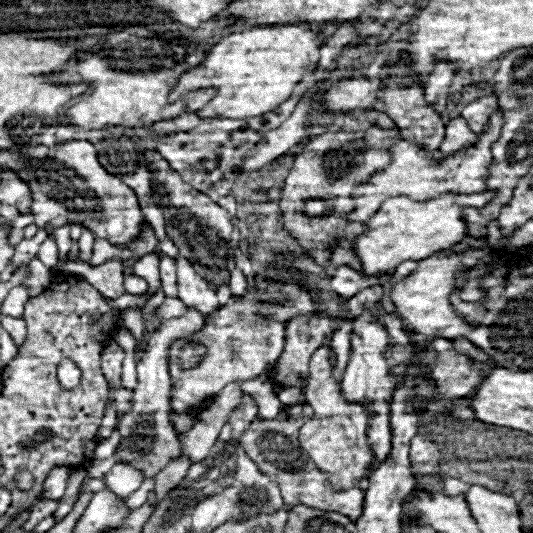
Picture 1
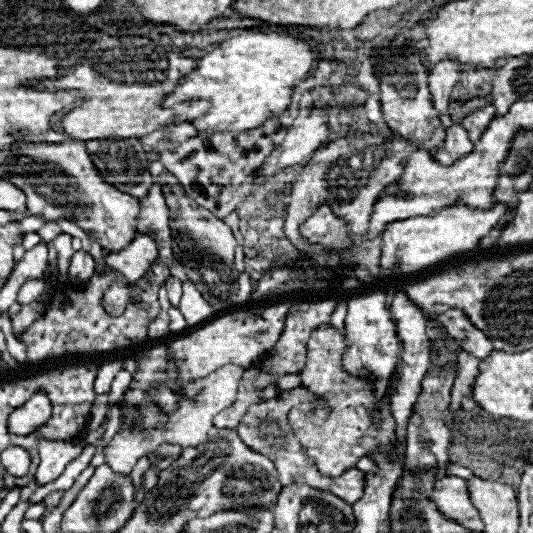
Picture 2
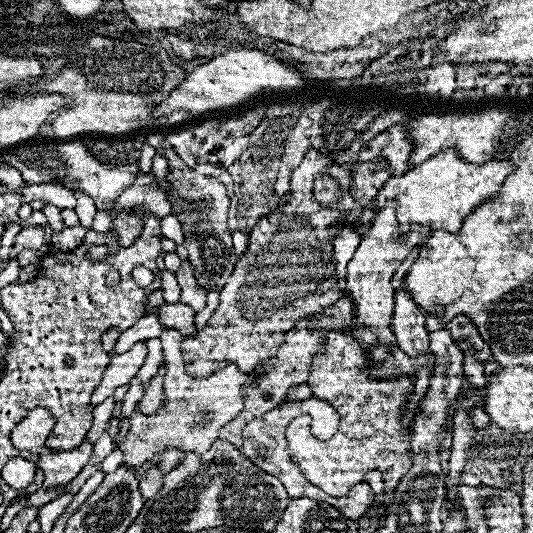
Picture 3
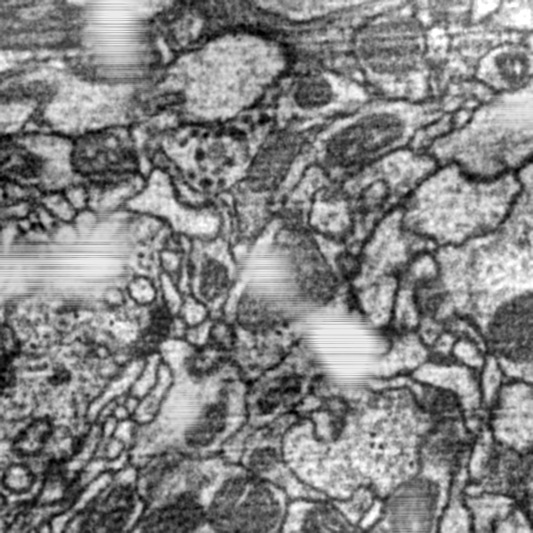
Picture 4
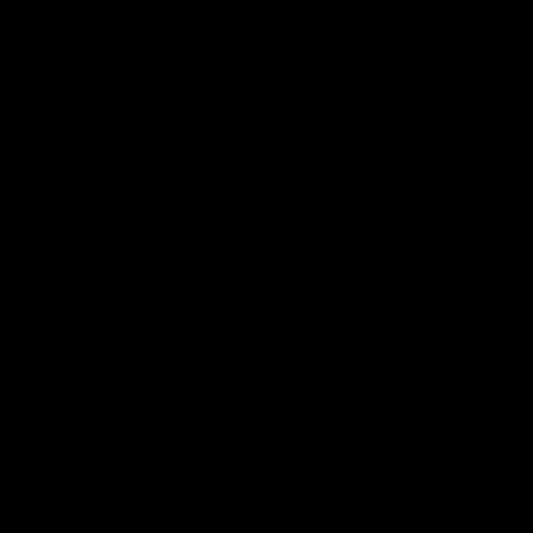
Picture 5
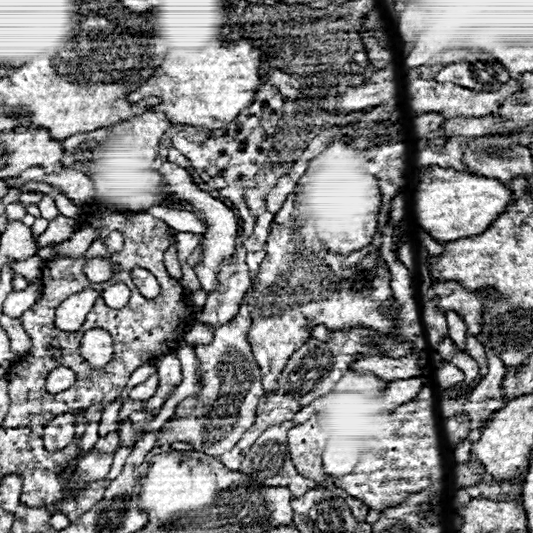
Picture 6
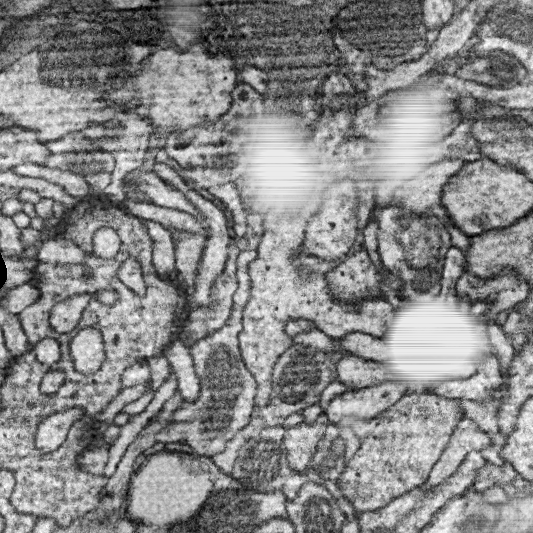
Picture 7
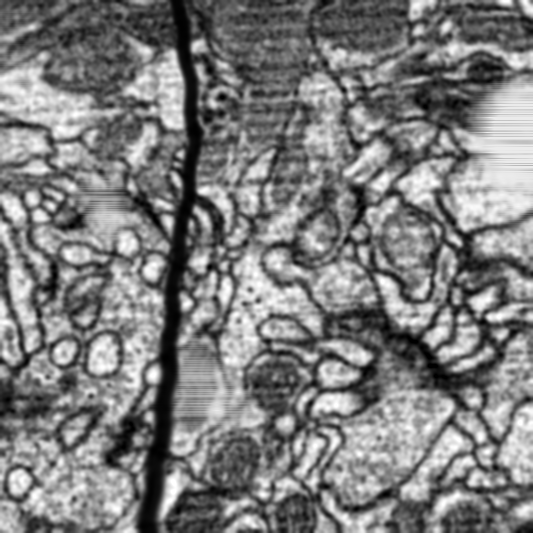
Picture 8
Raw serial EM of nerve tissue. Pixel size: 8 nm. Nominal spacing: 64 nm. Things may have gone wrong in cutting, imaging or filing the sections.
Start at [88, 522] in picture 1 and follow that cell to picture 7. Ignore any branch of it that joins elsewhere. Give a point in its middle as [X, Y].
[109, 523]

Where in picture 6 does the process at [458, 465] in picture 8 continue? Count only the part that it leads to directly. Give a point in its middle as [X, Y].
[410, 527]

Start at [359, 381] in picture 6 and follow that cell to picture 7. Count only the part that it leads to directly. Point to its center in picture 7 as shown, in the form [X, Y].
[335, 389]

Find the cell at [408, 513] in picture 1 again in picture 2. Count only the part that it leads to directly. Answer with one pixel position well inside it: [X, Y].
[452, 496]

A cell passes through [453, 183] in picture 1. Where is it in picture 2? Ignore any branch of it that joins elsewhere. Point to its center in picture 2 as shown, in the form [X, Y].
[426, 185]

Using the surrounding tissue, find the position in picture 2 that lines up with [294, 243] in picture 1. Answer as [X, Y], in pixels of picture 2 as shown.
[299, 264]

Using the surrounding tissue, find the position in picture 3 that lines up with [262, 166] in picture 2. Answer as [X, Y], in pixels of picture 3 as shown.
[256, 123]

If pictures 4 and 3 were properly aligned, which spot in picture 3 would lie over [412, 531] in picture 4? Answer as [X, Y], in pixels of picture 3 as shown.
[412, 526]

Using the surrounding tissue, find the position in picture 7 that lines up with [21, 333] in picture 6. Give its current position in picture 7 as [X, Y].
[16, 334]

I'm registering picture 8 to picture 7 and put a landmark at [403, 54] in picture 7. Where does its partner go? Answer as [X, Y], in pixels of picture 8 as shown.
[388, 54]

